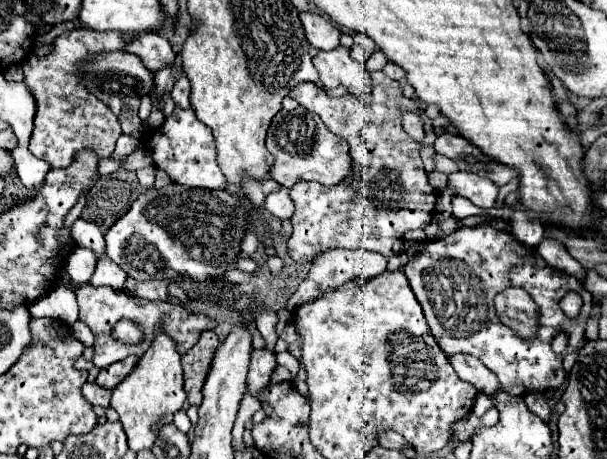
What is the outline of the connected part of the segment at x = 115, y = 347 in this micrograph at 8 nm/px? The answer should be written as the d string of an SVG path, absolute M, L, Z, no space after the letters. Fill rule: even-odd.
M84 284L76 290L76 296L78 296L78 306L80 306L80 320L86 322L86 326L92 330L96 342L94 342L94 358L92 362L98 366L98 368L106 368L118 360L124 360L126 356L134 354L134 356L140 356L144 354L144 350L150 346L152 342L152 332L154 332L154 326L156 324L162 324L164 326L164 332L170 334L176 342L178 342L178 350L180 354L184 354L186 350L190 350L196 340L200 338L200 332L202 330L212 330L216 324L204 316L204 314L192 314L188 312L184 306L180 304L170 304L170 302L150 302L150 300L144 300L144 298L138 298L138 296L132 296L132 294L126 294L124 290L114 290L110 286L92 286L92 284ZM120 320L132 320L136 322L142 332L144 332L144 338L142 342L138 344L124 344L120 340L114 340L112 338L112 330L114 330L114 324L120 322Z

